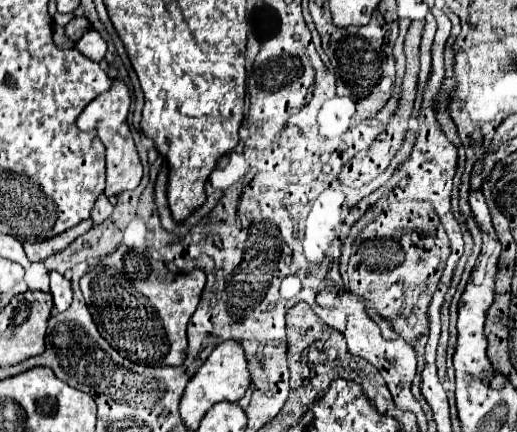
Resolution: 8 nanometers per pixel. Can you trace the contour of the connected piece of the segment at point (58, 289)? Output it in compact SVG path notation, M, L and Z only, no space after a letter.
M51 273L51 295L55 301L55 309L57 311L65 311L71 305L71 297L73 297L73 289L71 289L71 281L65 279L59 273Z

